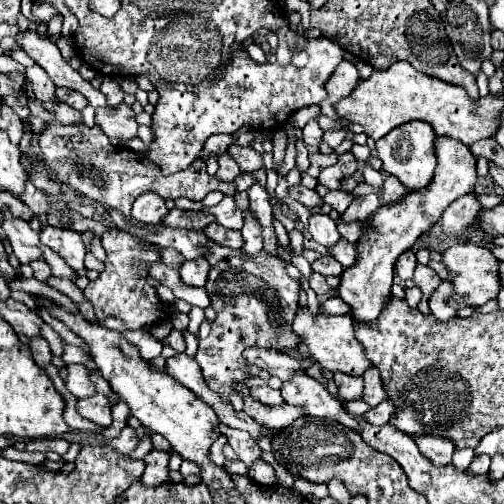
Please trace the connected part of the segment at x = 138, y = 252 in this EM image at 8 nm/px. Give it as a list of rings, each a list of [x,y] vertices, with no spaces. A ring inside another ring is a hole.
[[[108,226],[102,234],[102,244],[106,250],[104,272],[84,288],[84,296],[92,302],[96,318],[118,318],[128,330],[140,330],[142,326],[152,326],[170,318],[170,308],[158,298],[156,288],[146,282],[148,268],[160,262],[160,250],[156,246],[142,246],[134,236],[116,226]]]

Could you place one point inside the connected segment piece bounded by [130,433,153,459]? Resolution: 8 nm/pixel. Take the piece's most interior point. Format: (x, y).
(145, 445)

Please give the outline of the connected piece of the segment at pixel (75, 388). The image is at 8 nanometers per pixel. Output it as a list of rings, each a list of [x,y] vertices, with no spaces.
[[[68,364],[66,370],[68,370],[68,378],[64,380],[64,384],[74,398],[88,398],[96,394],[96,388],[88,378],[90,372],[82,364]]]

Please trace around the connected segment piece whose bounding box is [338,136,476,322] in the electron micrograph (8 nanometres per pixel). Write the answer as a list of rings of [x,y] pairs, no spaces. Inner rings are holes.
[[[446,136],[436,138],[436,156],[438,156],[438,168],[436,176],[430,182],[428,188],[408,192],[402,200],[394,204],[382,204],[380,210],[376,210],[372,216],[368,216],[368,230],[362,232],[360,240],[356,242],[358,258],[354,266],[346,268],[340,276],[340,298],[352,306],[354,320],[366,320],[372,322],[380,316],[382,308],[390,300],[390,286],[394,278],[394,262],[398,256],[412,248],[416,238],[424,234],[430,226],[434,226],[444,208],[452,204],[452,200],[464,196],[468,188],[474,188],[476,184],[476,158],[468,150],[468,146],[460,144],[458,140],[448,140]]]

